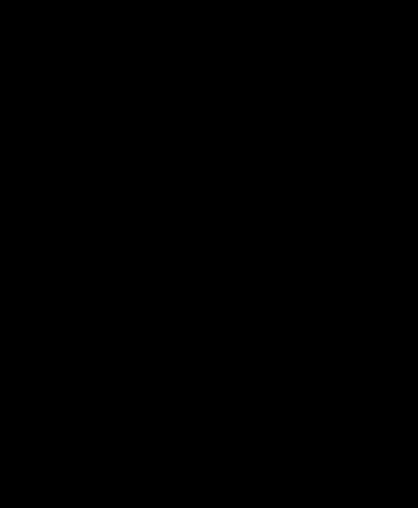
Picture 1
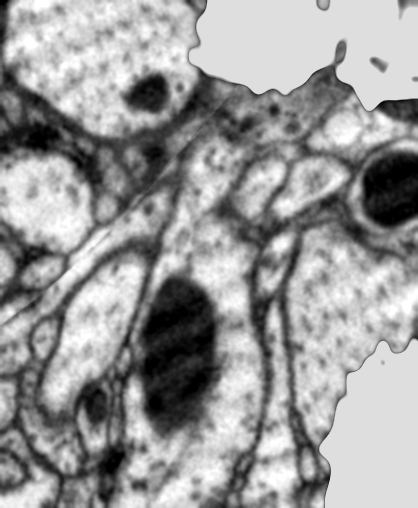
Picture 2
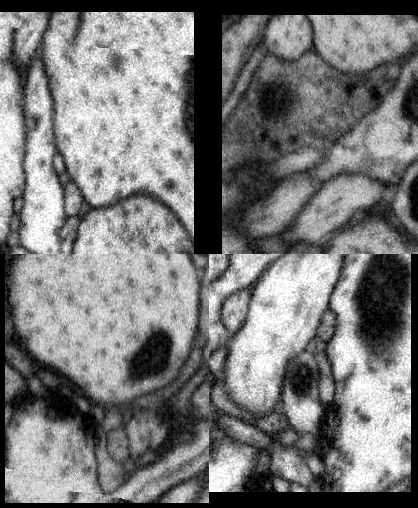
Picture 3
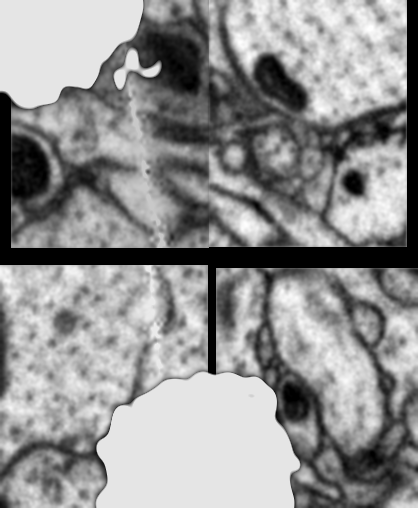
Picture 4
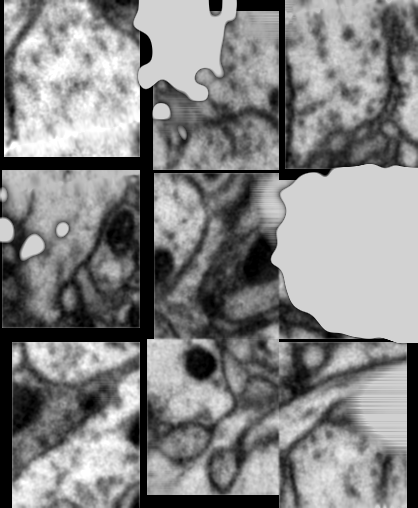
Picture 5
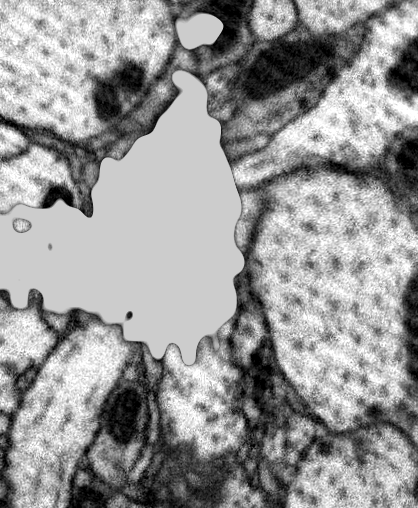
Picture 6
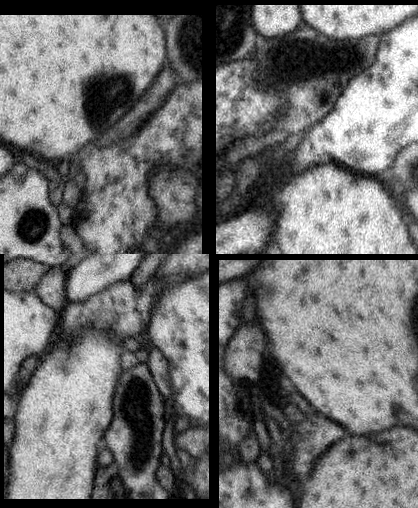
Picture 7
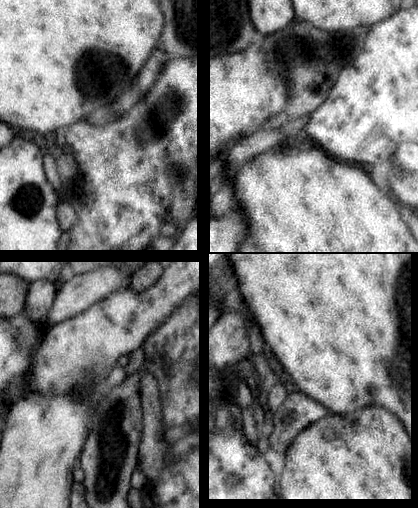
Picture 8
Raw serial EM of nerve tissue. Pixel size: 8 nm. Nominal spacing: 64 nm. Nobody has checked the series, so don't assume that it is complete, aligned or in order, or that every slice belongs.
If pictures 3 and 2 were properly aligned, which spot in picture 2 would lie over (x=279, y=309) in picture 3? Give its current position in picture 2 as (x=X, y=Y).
(x=87, y=334)

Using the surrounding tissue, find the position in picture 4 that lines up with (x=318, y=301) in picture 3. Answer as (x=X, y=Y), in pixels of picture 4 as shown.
(x=276, y=322)

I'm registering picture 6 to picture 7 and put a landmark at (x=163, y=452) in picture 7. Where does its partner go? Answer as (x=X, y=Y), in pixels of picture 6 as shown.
(x=143, y=468)

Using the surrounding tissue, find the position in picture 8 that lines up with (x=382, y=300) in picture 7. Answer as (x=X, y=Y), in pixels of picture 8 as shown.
(x=368, y=274)

